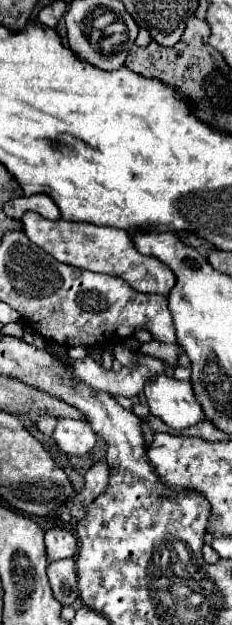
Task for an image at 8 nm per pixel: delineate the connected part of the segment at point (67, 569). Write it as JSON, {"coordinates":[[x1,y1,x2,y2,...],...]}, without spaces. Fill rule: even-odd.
{"coordinates":[[64,559,64,561,54,561,48,565,48,579,54,597,62,605,72,605,76,603,80,591,78,591,78,575,76,575,76,561,74,559]]}

